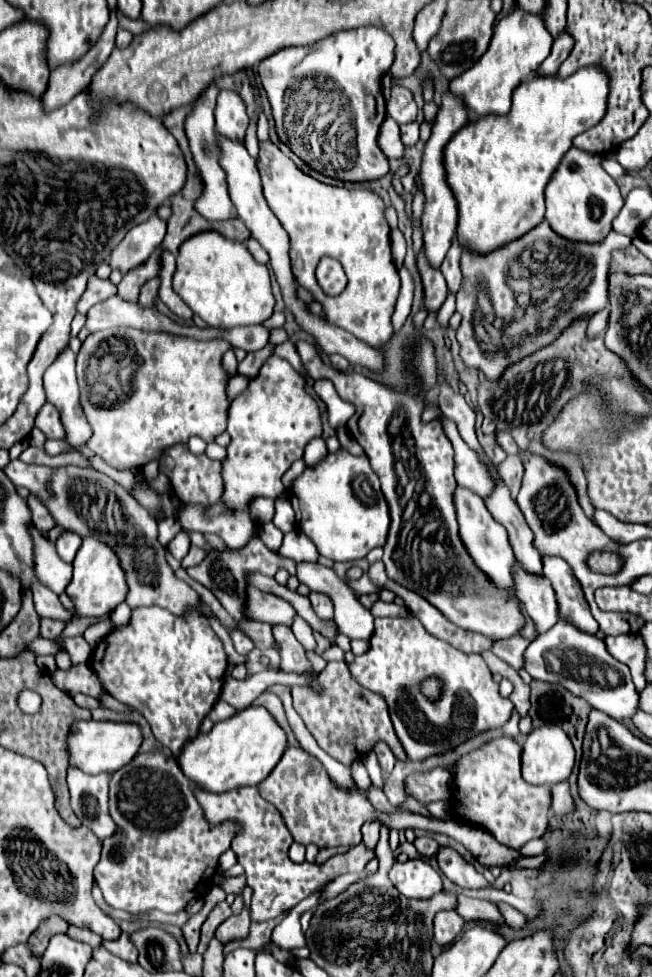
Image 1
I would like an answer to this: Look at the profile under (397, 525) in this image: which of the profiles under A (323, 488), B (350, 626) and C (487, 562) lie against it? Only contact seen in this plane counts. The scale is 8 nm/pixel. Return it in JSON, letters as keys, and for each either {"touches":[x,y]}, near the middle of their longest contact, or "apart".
{"A":{"touches":[382,494]},"B":"apart","C":{"touches":[470,555]}}

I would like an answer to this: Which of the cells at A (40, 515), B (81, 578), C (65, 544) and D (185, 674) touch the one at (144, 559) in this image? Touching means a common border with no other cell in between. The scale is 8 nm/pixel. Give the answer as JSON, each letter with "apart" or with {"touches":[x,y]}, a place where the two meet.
{"A":{"touches":[45,505]},"B":{"touches":[117,557]},"C":{"touches":[75,533]},"D":{"touches":[171,611]}}

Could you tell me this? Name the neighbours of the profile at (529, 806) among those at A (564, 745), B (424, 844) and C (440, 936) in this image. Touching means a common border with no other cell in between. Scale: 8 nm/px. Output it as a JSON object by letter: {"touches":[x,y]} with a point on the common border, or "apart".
{"A":{"touches":[523,776]},"B":"apart","C":"apart"}

